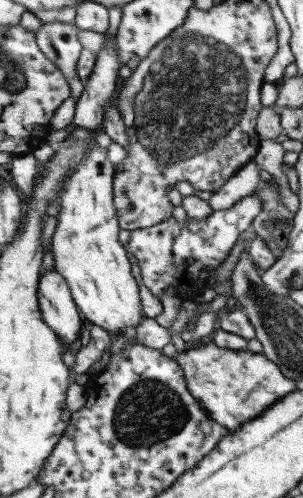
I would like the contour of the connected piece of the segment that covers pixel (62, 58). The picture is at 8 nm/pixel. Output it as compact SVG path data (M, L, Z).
M72 19L71 23L67 22L49 22L43 23L41 29L37 32L37 42L40 45L40 49L52 60L54 64L60 66L61 70L64 70L65 77L71 82L72 98L75 102L79 102L83 91L85 91L85 81L81 81L79 74L77 73L78 63L81 54L83 54L84 48L81 44L81 38L79 38L79 26Z

